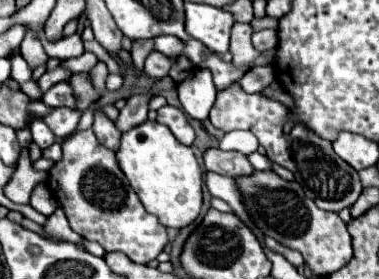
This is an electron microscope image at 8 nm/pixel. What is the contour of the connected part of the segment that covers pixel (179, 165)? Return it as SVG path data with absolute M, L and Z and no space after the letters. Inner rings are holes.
M143 122L121 136L117 162L125 172L141 204L159 218L165 228L181 230L193 224L203 204L203 176L199 162L189 146L177 142L171 130L159 122Z

